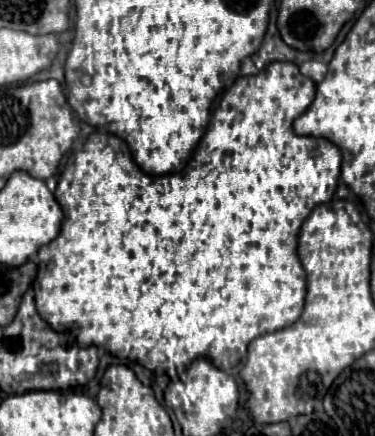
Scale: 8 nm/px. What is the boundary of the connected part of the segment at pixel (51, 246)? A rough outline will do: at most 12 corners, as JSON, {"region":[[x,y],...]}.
{"region":[[276,61],[186,171],[92,133],[40,317],[179,378],[304,307],[340,149]]}

